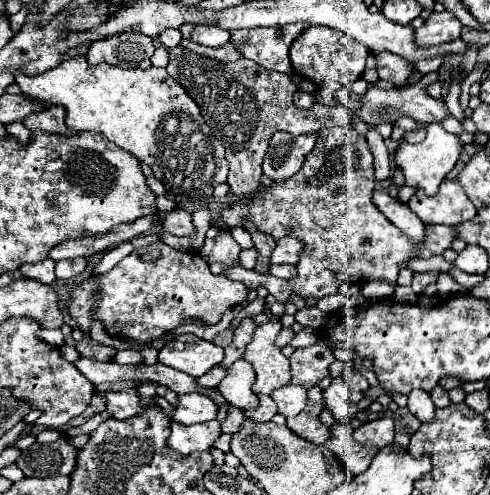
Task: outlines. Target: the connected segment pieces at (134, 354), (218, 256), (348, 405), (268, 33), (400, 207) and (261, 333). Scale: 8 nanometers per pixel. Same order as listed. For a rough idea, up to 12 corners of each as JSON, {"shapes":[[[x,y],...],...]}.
{"shapes":[[[138,351],[116,353],[114,361],[120,365],[142,363]],[[227,227],[205,239],[207,263],[237,263],[241,247]],[[335,377],[323,391],[325,407],[339,421],[349,421],[357,405],[341,395],[343,377]],[[301,23],[231,31],[245,59],[293,73],[289,47]],[[385,189],[373,203],[409,239],[423,241],[423,223]],[[263,323],[245,349],[257,381],[271,395],[291,381],[289,359],[275,345],[281,323]]]}

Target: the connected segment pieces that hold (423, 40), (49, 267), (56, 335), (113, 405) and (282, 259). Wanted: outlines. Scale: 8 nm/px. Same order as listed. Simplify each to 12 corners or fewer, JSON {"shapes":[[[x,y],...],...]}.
{"shapes":[[[431,13],[415,29],[419,47],[461,37],[463,25],[449,13]],[[55,261],[21,265],[21,273],[43,283],[55,281]],[[39,331],[39,337],[55,347],[61,347],[63,333],[55,331]],[[135,389],[95,391],[105,409],[127,419],[141,411]],[[281,237],[271,263],[297,265],[305,243]]]}

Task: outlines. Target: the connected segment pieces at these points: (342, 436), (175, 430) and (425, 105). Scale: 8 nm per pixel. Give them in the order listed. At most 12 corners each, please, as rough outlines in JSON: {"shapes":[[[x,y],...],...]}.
{"shapes":[[[339,421],[323,443],[349,469],[365,473],[381,447],[351,439]],[[171,421],[167,447],[181,455],[209,451],[217,421],[181,425]],[[411,87],[377,89],[363,95],[359,117],[369,125],[407,115],[421,123],[449,117],[443,99]]]}

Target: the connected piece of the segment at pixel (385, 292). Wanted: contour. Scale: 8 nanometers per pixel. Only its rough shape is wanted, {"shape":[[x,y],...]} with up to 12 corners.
{"shape":[[371,281],[361,287],[365,299],[391,297],[393,287],[383,281]]}

